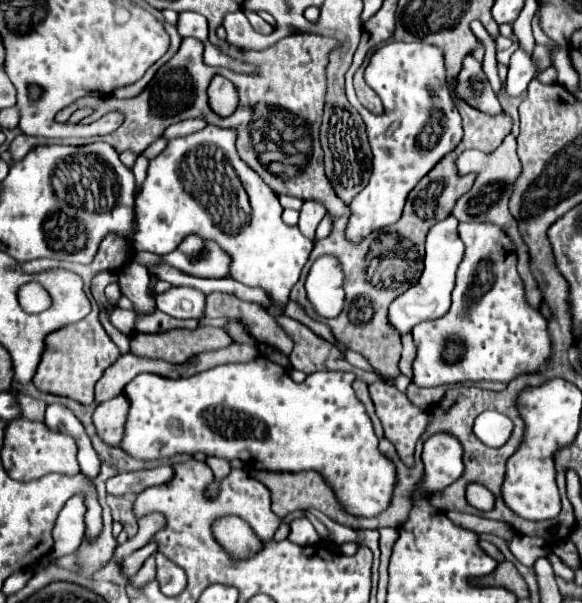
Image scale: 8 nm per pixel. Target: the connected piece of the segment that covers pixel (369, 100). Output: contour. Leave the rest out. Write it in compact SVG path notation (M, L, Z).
M374 50L367 54L362 66L356 71L353 84L357 98L360 99L360 103L362 103L366 109L370 109L372 113L382 113L382 101L380 101L380 97L378 97L378 95L376 95L376 93L366 85L364 80L364 70L373 53Z

